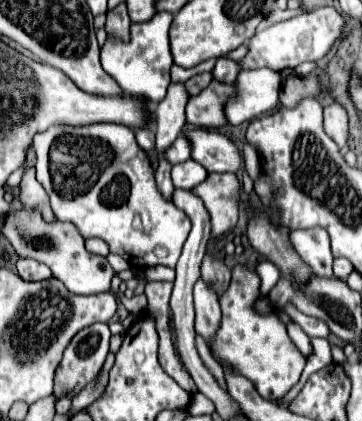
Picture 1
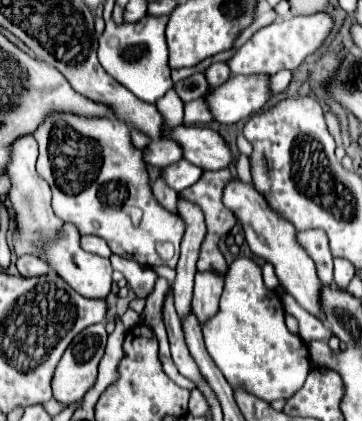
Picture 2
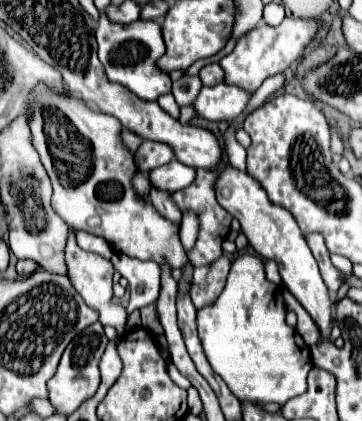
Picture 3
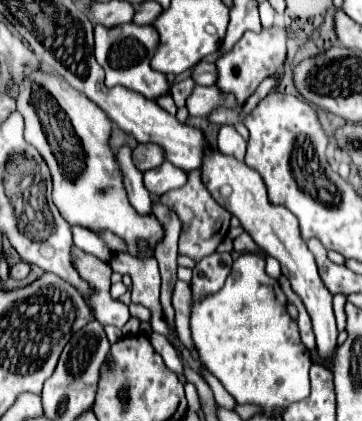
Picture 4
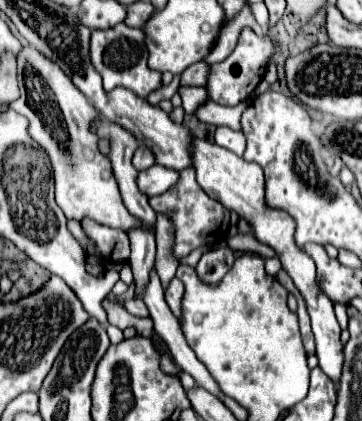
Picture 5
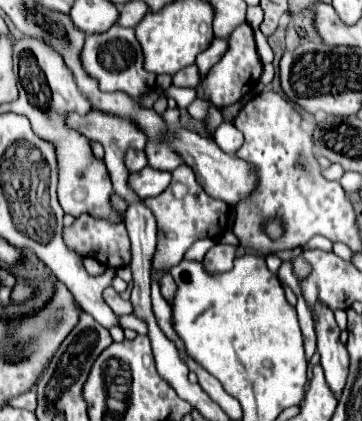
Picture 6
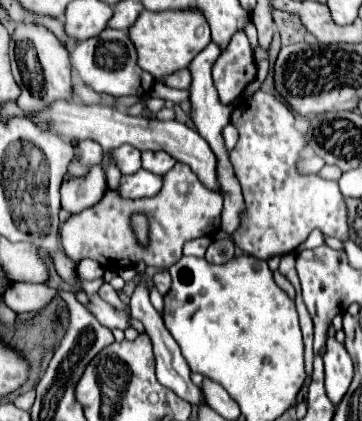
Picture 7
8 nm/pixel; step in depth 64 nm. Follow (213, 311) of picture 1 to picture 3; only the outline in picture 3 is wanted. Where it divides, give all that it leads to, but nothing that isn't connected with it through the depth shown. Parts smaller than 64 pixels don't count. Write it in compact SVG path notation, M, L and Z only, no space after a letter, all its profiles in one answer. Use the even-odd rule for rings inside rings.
M224 254L220 256L220 260L214 260L212 264L194 268L190 296L196 308L208 306L220 296L226 284L228 270L230 270L230 260Z

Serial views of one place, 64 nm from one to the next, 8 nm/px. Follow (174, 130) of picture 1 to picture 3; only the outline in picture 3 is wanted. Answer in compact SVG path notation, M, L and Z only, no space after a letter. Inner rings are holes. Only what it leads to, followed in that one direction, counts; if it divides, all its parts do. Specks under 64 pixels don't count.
M172 94L160 96L160 98L158 98L158 104L160 104L160 108L164 108L172 118L178 118L178 116L180 116L180 108L178 108L178 104L176 104L176 100L174 100Z

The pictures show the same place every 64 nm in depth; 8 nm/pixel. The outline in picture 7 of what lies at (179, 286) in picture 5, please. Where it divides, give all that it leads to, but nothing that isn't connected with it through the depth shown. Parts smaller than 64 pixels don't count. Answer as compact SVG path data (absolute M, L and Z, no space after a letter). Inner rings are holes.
M168 270L156 272L156 274L152 276L152 282L154 282L154 286L156 286L156 290L158 290L160 294L166 294L166 292L170 290L170 276L168 276Z

